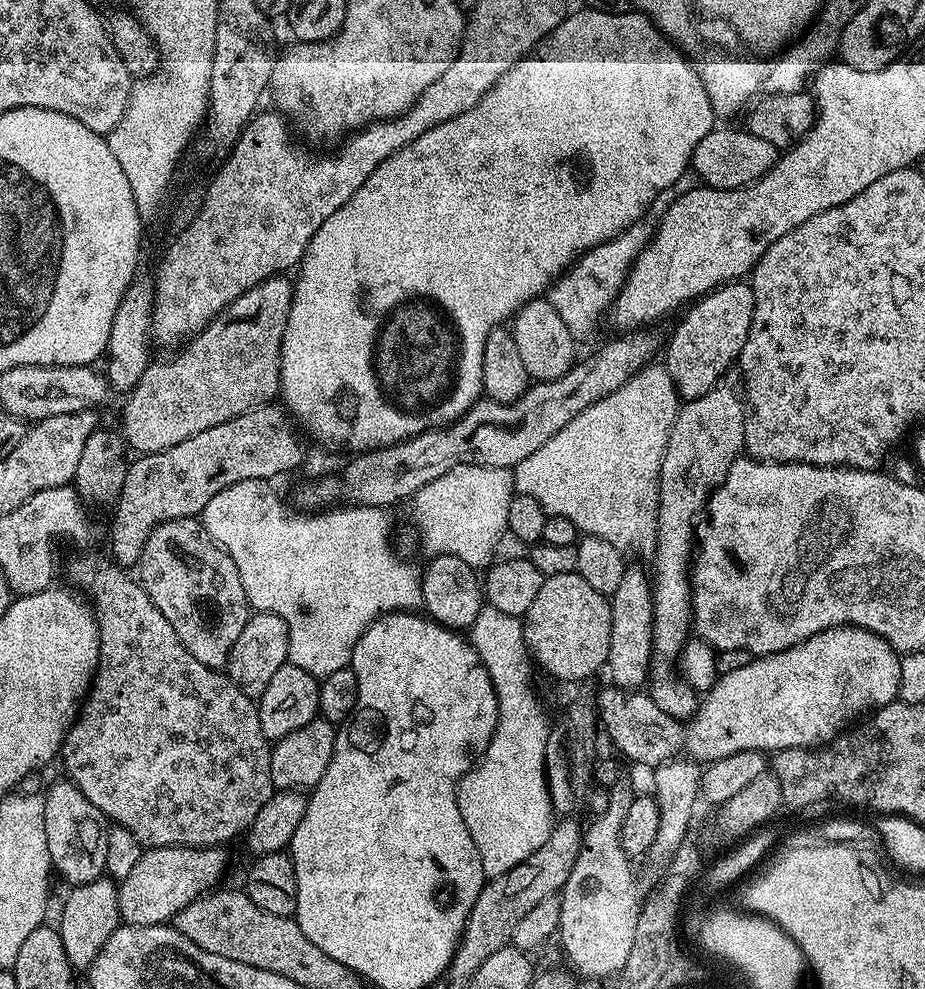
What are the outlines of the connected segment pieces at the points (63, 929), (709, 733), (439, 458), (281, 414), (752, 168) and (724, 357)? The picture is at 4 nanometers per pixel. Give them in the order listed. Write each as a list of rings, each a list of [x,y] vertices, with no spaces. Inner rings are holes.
[[[101,878],[75,885],[69,892],[72,893],[65,898],[64,909],[60,912],[58,931],[62,946],[66,946],[66,958],[70,958],[73,969],[87,970],[91,968],[94,958],[98,958],[98,950],[106,946],[106,938],[110,938],[110,934],[114,934],[114,930],[121,927],[118,906],[120,890],[116,880]]]
[[[851,626],[827,628],[806,638],[806,642],[769,656],[757,656],[749,659],[746,666],[723,673],[711,690],[703,693],[696,713],[685,724],[658,710],[647,691],[627,692],[615,686],[608,686],[601,694],[598,720],[626,759],[645,764],[649,770],[677,759],[681,753],[697,762],[713,762],[739,752],[775,754],[787,748],[813,749],[832,743],[855,716],[863,717],[869,710],[893,703],[900,694],[900,662],[896,649],[870,630]]]
[[[636,330],[631,334],[622,334],[618,340],[612,340],[605,348],[600,348],[589,360],[581,359],[572,365],[572,369],[565,376],[559,376],[556,380],[542,380],[529,386],[523,396],[520,396],[512,404],[503,404],[487,398],[481,398],[472,405],[464,417],[455,424],[447,424],[444,428],[431,428],[420,436],[410,440],[403,440],[398,444],[392,444],[389,448],[376,448],[373,452],[362,452],[351,457],[352,465],[348,472],[341,476],[324,476],[313,484],[308,484],[300,492],[301,509],[304,510],[328,510],[341,502],[351,502],[361,508],[373,510],[387,509],[387,504],[396,504],[399,500],[407,501],[415,496],[422,486],[434,482],[434,478],[442,478],[450,470],[454,470],[463,464],[474,466],[486,466],[487,468],[511,468],[529,458],[540,446],[546,445],[550,438],[566,426],[582,410],[586,410],[592,404],[614,394],[632,376],[639,374],[642,369],[657,359],[656,351],[661,351],[662,340],[655,336],[652,330]]]
[[[273,402],[204,430],[176,447],[143,453],[136,461],[133,459],[113,507],[110,524],[113,563],[125,570],[135,569],[146,539],[158,525],[201,515],[206,503],[222,490],[247,480],[271,481],[272,476],[294,471],[304,460],[304,444],[299,435],[293,417]]]
[[[713,127],[712,131],[698,142],[692,155],[691,171],[696,171],[696,176],[701,185],[722,190],[746,188],[749,184],[756,184],[767,176],[768,172],[778,159],[778,150],[770,146],[770,142],[758,138],[758,134],[750,134],[747,130],[740,132],[736,128]]]
[[[748,282],[722,284],[695,301],[683,316],[672,337],[666,340],[666,367],[676,383],[676,391],[689,401],[702,398],[702,394],[717,387],[723,381],[720,379],[724,371],[739,361],[742,346],[750,334],[750,322],[754,318],[754,290]]]

